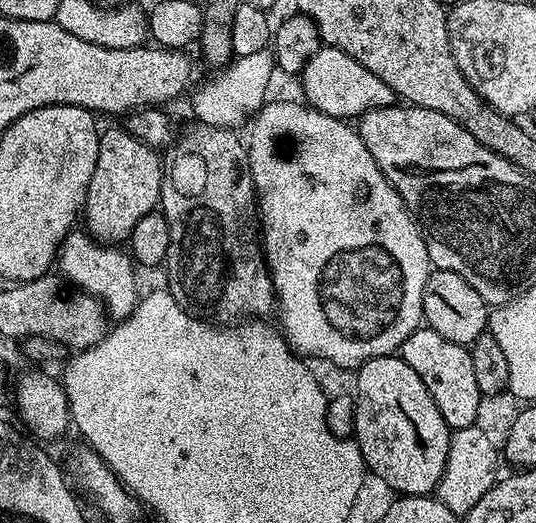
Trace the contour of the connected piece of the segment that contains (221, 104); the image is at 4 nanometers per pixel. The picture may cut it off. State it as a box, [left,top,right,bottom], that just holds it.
[191,48,276,131]

